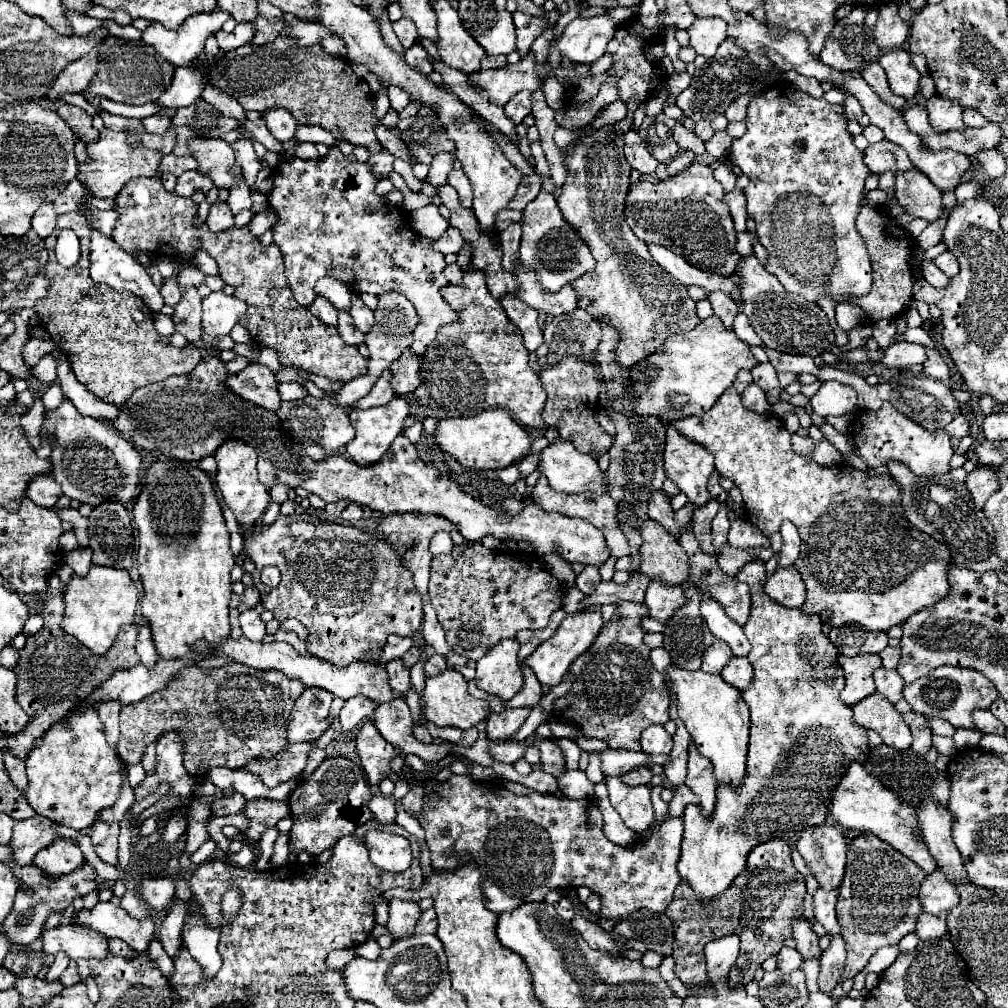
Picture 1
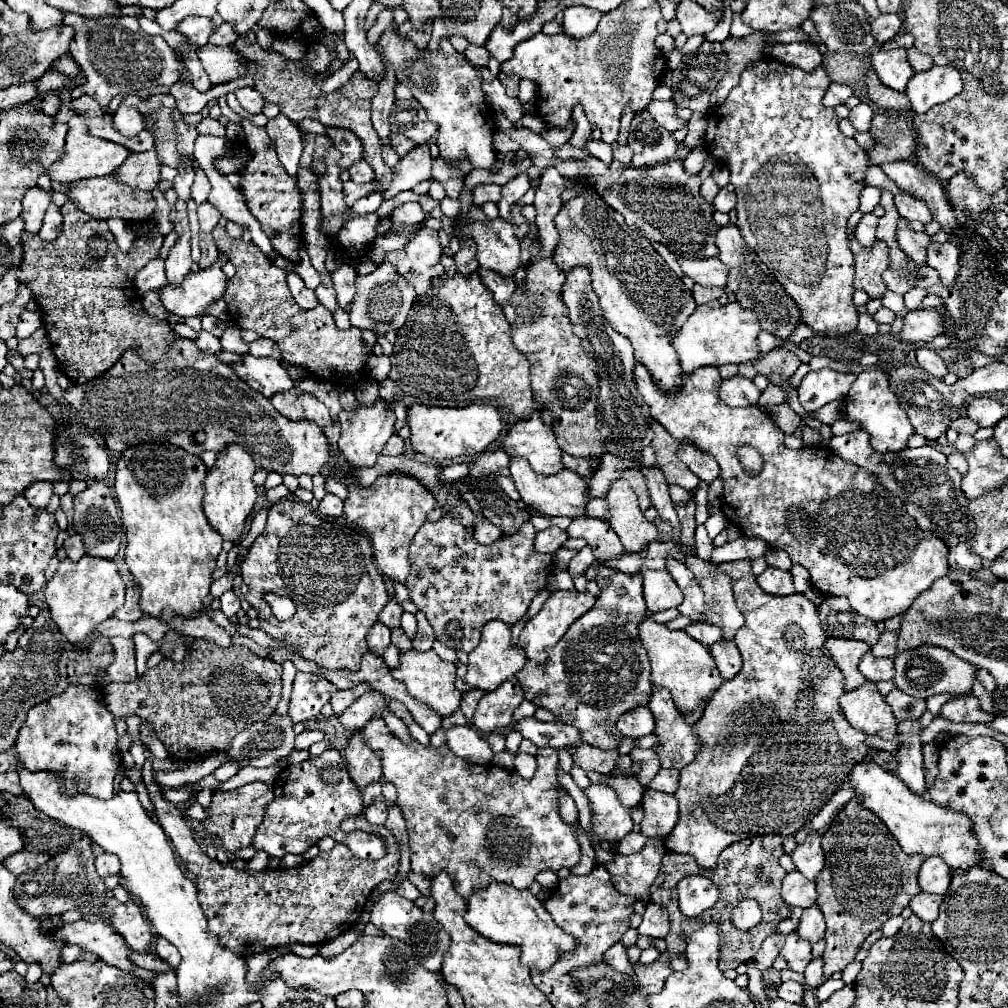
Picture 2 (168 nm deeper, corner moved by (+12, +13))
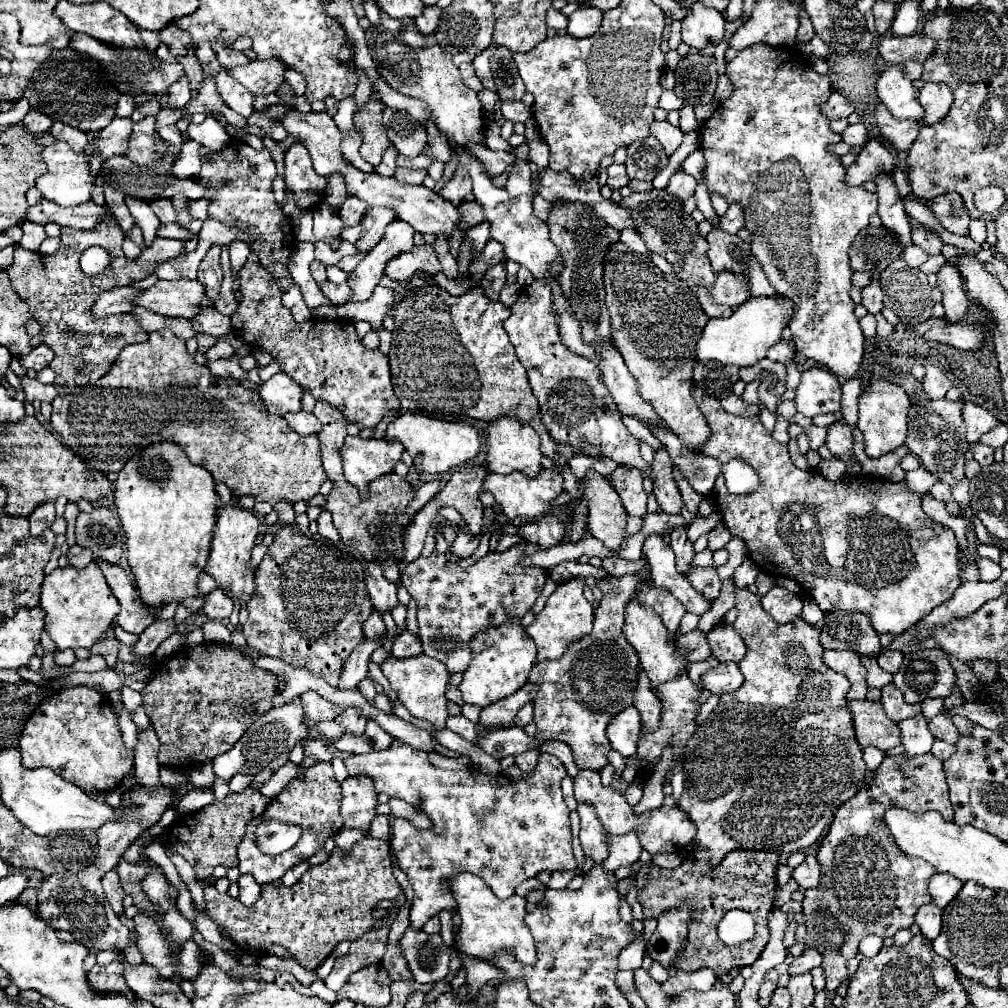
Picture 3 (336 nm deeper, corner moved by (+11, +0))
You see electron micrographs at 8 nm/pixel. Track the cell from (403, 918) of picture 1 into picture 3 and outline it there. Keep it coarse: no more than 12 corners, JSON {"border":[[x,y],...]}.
{"border":[[409,928],[399,946],[417,982],[447,978],[439,934]]}

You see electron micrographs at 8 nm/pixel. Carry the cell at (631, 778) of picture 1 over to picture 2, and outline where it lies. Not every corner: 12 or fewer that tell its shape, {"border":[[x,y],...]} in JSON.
{"border":[[580,745],[568,749],[574,763],[584,771],[612,773],[618,751],[600,751]]}

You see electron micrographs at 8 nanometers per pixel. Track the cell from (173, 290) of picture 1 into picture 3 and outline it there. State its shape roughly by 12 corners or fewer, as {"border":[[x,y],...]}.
{"border":[[129,286],[107,290],[97,296],[93,316],[131,312],[133,296]]}

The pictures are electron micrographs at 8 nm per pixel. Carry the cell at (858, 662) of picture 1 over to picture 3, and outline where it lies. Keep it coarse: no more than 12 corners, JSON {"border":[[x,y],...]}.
{"border":[[825,650],[823,662],[849,678],[847,700],[867,692],[865,668],[857,652]]}

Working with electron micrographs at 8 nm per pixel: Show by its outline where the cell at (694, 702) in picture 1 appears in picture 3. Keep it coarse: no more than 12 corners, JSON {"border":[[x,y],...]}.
{"border":[[635,598],[625,638],[653,686],[679,676],[689,660],[667,642],[661,618]]}

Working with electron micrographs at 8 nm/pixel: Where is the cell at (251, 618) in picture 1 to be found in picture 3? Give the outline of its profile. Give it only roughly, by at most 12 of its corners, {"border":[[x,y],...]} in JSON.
{"border":[[221,590],[205,598],[203,612],[209,618],[229,618],[233,600]]}

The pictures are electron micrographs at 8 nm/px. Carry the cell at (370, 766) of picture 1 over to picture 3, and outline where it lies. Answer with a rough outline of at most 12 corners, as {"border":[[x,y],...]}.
{"border":[[365,776],[343,784],[343,828],[369,834],[377,794]]}

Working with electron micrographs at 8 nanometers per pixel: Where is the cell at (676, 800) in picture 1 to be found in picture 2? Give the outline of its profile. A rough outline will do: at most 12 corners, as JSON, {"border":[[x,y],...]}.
{"border":[[660,769],[650,787],[674,793],[678,783],[676,769]]}

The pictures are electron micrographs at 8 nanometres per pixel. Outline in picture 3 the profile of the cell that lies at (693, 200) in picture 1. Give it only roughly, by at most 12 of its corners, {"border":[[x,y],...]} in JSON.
{"border":[[667,190],[633,192],[627,208],[647,248],[679,280],[711,288],[707,240]]}

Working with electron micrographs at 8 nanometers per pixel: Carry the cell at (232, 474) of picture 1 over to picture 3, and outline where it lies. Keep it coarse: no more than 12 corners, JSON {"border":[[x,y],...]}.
{"border":[[221,506],[205,572],[229,598],[255,592],[259,520]]}

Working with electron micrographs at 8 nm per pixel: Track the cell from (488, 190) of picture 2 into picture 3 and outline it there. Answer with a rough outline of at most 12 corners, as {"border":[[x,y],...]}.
{"border":[[465,202],[459,208],[461,228],[477,226],[483,220],[477,202]]}

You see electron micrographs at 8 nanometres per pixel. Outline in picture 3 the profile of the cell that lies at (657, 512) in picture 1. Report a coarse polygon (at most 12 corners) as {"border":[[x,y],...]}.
{"border":[[635,468],[613,472],[613,488],[629,516],[647,514],[647,494]]}

